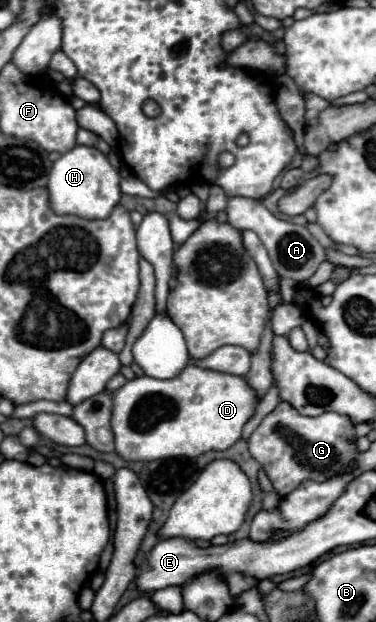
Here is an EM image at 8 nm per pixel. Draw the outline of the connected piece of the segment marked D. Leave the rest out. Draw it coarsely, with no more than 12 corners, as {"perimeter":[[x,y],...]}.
{"perimeter":[[188,364],[112,396],[116,454],[152,462],[226,450],[256,398]]}

